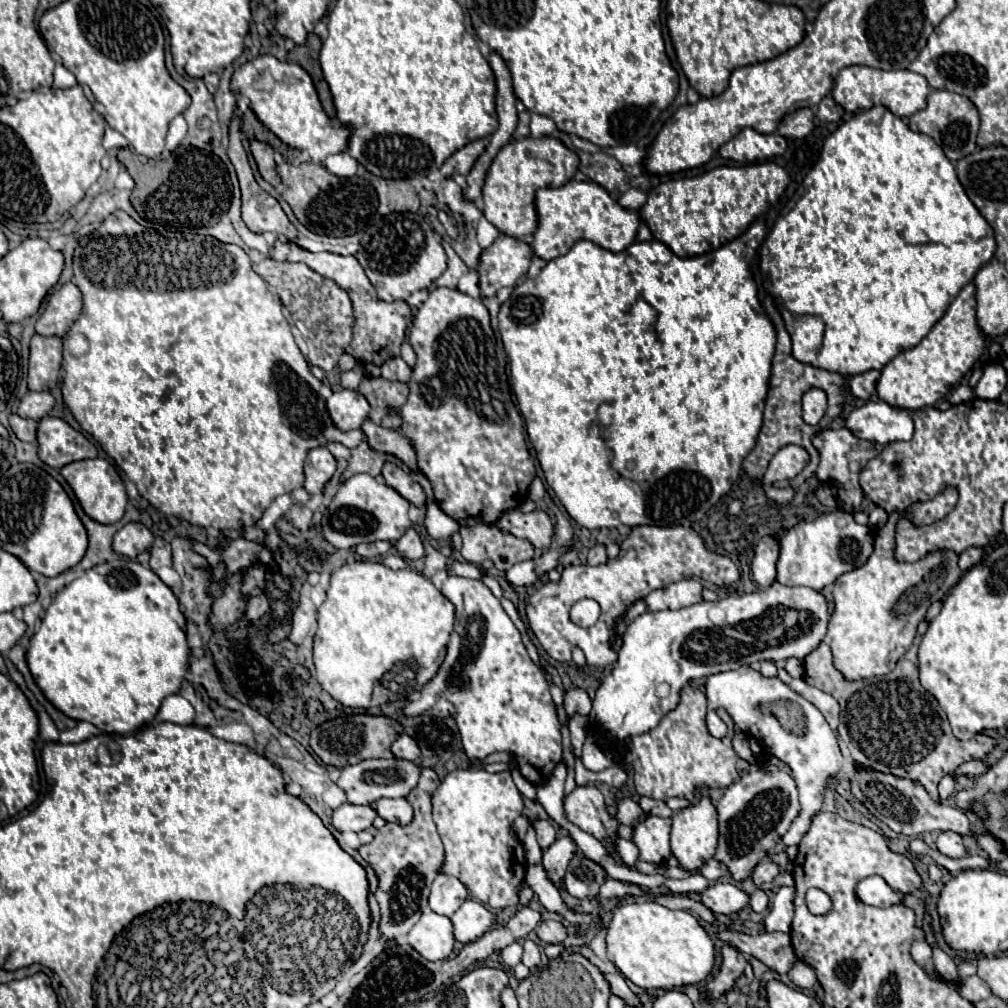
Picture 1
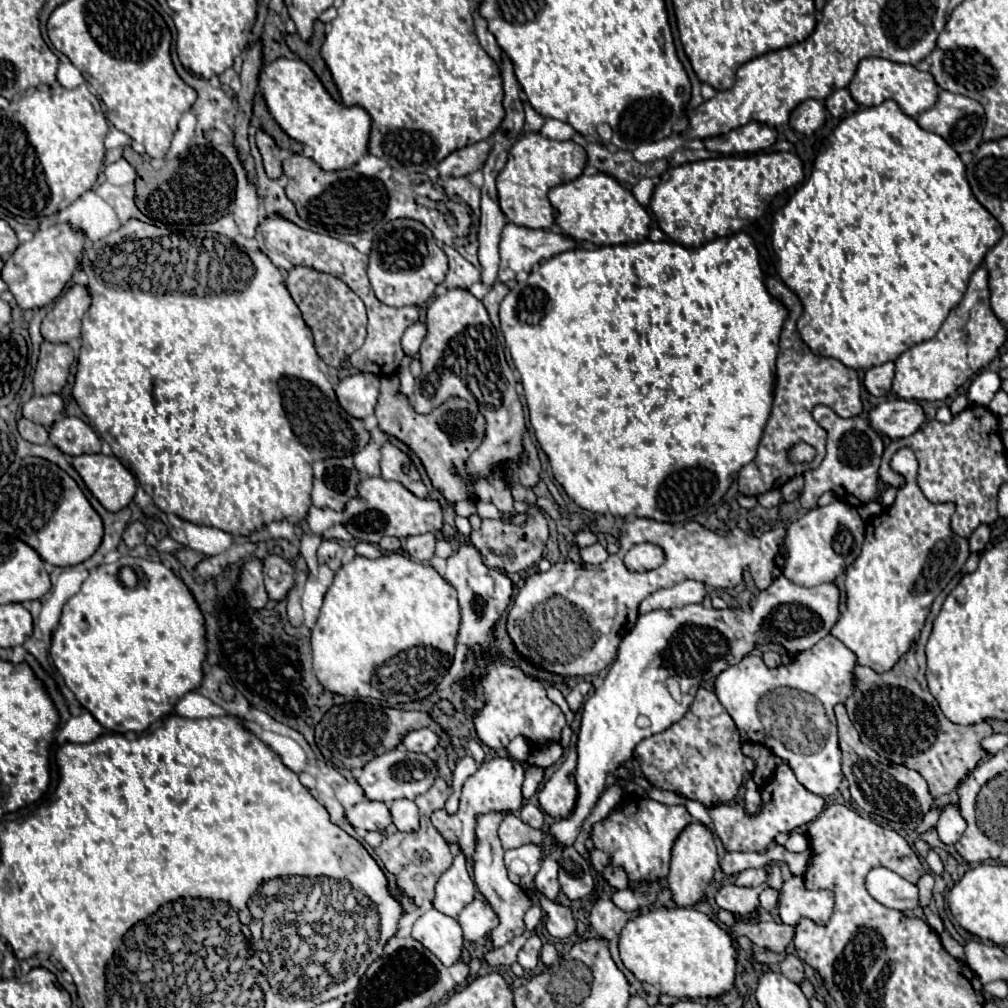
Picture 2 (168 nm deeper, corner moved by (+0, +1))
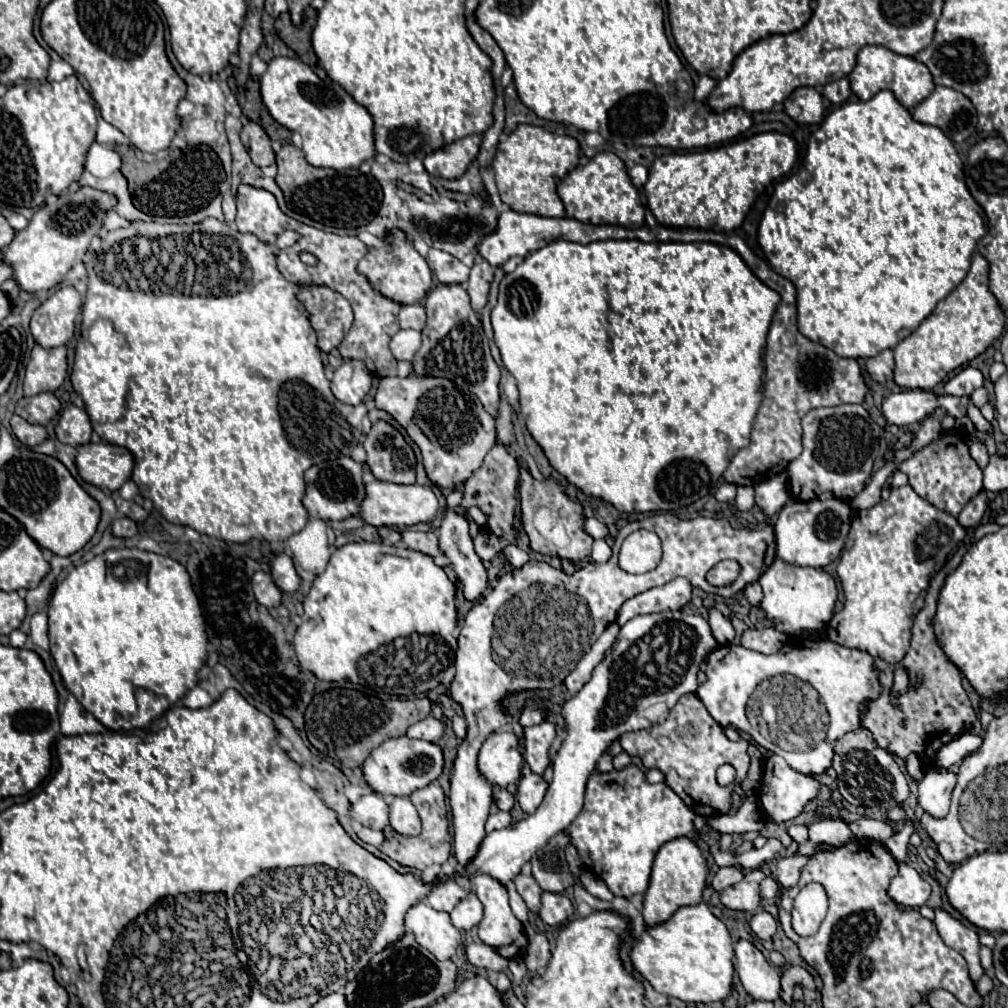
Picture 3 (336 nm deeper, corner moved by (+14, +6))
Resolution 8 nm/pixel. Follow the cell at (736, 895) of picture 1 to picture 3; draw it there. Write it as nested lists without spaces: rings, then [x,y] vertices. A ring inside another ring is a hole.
[[[760,869],[754,871],[746,871],[744,879],[728,889],[724,889],[720,893],[720,901],[728,907],[728,909],[736,909],[736,911],[756,911],[762,903],[760,897],[760,883],[766,875]]]

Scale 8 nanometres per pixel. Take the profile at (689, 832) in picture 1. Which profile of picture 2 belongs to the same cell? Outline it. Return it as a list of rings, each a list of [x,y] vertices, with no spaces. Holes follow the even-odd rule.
[[[692,820],[682,832],[680,836],[676,838],[674,846],[672,846],[672,864],[670,864],[670,874],[668,874],[668,886],[672,890],[672,896],[674,896],[674,902],[678,906],[694,906],[706,886],[710,884],[714,872],[718,868],[718,844],[716,844],[716,836],[714,832],[700,824],[698,820]]]

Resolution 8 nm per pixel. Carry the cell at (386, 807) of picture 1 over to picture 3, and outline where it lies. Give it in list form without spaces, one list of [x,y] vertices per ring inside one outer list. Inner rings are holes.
[[[394,797],[392,805],[390,805],[390,825],[400,835],[408,835],[408,837],[418,835],[422,831],[418,811],[408,797]]]

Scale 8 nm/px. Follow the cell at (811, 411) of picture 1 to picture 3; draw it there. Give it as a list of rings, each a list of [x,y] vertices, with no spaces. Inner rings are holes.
[[[862,405],[820,407],[802,419],[802,445],[802,455],[788,465],[792,495],[810,501],[824,491],[834,491],[838,499],[854,499],[864,489],[880,451],[880,427]]]

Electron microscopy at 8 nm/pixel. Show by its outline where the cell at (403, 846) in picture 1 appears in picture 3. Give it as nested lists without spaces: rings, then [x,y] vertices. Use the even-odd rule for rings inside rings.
[[[434,781],[434,783],[430,783],[428,787],[414,791],[414,793],[410,795],[410,799],[412,799],[412,803],[416,805],[416,809],[418,809],[418,813],[420,813],[420,817],[422,817],[422,833],[420,833],[418,837],[400,837],[400,835],[394,835],[394,837],[390,837],[390,839],[384,841],[382,851],[384,851],[388,857],[400,861],[402,865],[416,867],[416,869],[420,869],[420,871],[424,871],[426,867],[430,867],[430,865],[434,865],[434,863],[438,863],[438,865],[446,863],[448,857],[452,855],[452,837],[450,837],[450,831],[448,831],[446,795],[444,795],[442,787],[440,787],[440,783]]]

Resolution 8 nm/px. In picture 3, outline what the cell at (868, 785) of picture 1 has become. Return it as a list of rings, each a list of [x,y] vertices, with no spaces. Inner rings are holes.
[[[864,727],[850,731],[842,739],[836,741],[832,767],[836,769],[836,775],[838,775],[840,795],[856,807],[878,805],[882,809],[888,809],[908,799],[910,791],[908,791],[906,775],[900,771],[894,757],[874,743],[874,737]]]

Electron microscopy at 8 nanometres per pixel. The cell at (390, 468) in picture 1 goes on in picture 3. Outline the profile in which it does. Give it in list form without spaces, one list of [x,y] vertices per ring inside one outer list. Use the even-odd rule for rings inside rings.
[[[376,421],[366,435],[364,449],[368,453],[366,463],[376,479],[402,485],[414,483],[416,455],[398,429],[386,421]]]

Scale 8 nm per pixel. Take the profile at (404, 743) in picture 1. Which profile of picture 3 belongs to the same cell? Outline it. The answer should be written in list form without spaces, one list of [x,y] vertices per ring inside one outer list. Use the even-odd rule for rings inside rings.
[[[426,717],[418,723],[414,723],[408,733],[408,737],[412,739],[424,739],[424,741],[432,741],[436,743],[442,735],[444,735],[444,723],[440,719],[434,719],[434,717]]]

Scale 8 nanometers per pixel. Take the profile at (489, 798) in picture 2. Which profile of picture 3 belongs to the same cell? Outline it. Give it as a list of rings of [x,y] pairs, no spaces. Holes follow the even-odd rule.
[[[512,731],[492,733],[478,755],[480,773],[492,785],[506,787],[508,783],[518,783],[522,769],[522,753],[518,749],[520,739]]]

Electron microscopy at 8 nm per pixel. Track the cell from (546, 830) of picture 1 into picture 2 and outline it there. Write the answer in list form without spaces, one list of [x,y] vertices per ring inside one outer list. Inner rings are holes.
[[[524,804],[520,810],[520,818],[522,818],[522,822],[526,822],[532,828],[538,828],[538,830],[544,828],[544,814],[534,804]]]

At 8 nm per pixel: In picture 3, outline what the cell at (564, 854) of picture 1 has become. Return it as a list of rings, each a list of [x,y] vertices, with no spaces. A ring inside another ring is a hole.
[[[520,873],[520,875],[514,879],[514,883],[516,883],[516,889],[518,889],[518,893],[522,895],[524,903],[528,905],[528,909],[530,909],[532,913],[538,913],[538,911],[540,911],[540,895],[542,895],[542,889],[540,889],[540,885],[534,881],[534,877],[528,875],[528,873]]]

